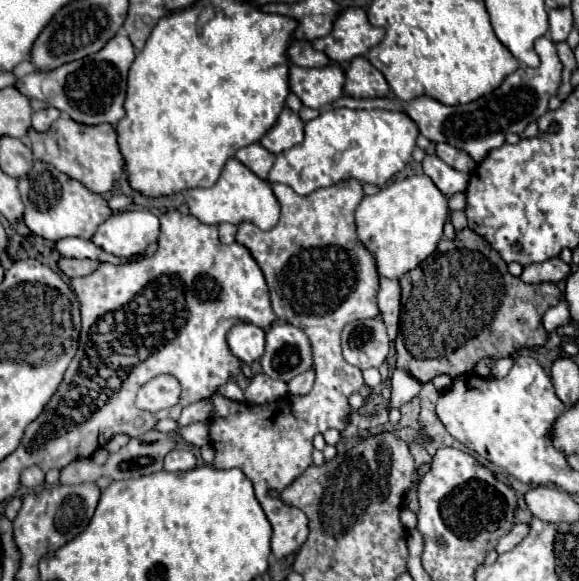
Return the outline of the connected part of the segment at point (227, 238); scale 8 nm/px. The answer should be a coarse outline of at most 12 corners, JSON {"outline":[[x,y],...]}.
{"outline":[[220,224],[220,242],[234,242],[236,226]]}

